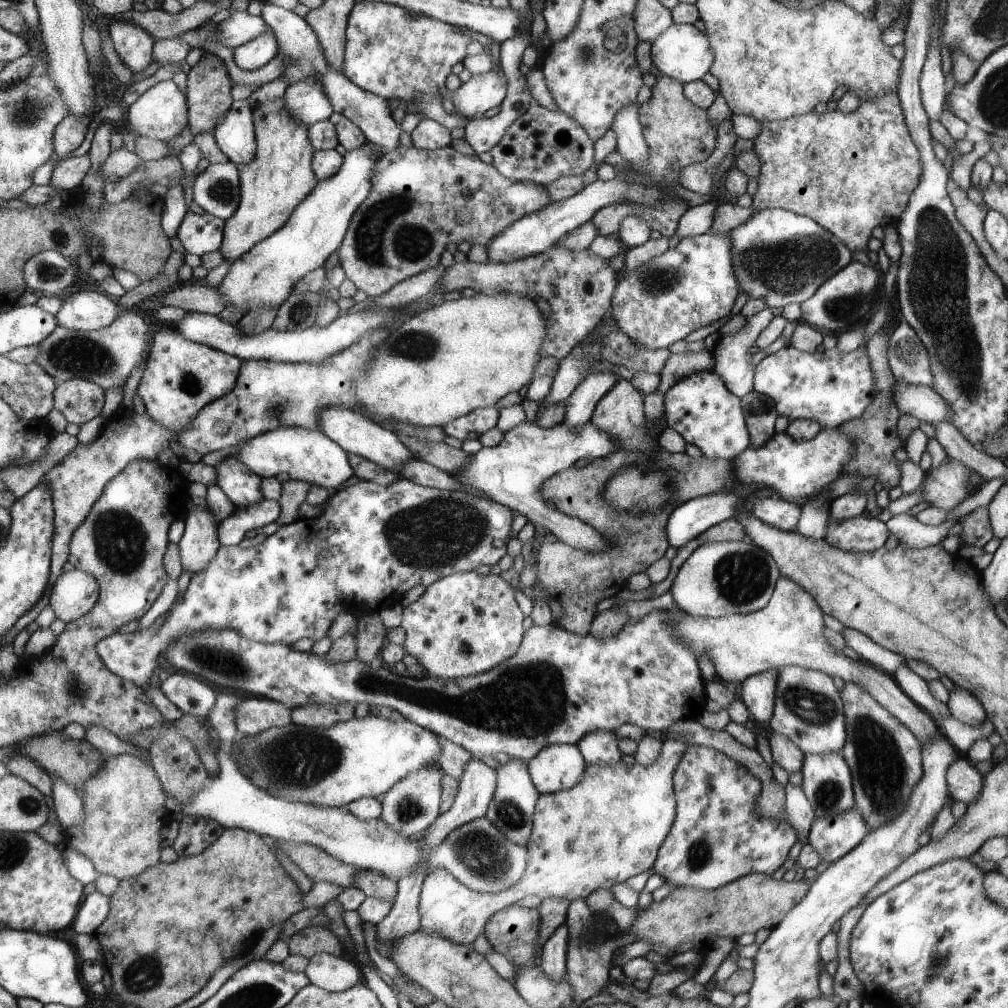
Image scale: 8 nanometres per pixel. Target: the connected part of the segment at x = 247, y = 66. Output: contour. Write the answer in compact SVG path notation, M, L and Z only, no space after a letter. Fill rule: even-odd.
M267 27L265 32L257 34L255 38L237 46L233 50L233 61L240 70L257 70L263 68L269 60L277 55L277 44L274 34Z

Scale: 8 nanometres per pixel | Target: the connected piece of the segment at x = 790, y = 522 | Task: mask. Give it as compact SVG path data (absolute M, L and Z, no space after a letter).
M777 497L755 499L752 516L780 530L794 531L795 524L799 521L800 506L779 500Z

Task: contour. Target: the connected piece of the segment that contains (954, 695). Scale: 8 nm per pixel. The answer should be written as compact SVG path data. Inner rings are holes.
M957 686L948 692L945 706L947 706L950 716L968 726L977 726L986 718L981 702L971 692Z

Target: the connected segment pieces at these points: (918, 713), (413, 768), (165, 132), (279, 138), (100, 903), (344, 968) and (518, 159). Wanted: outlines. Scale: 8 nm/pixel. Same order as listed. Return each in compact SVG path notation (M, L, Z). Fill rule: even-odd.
M781 574L771 599L760 611L717 619L679 616L669 611L667 616L673 622L673 628L677 628L681 637L696 650L697 656L705 654L713 662L715 675L725 680L725 683L742 683L750 675L771 668L778 671L787 666L811 669L827 673L829 677L838 677L845 684L857 684L857 688L863 688L877 704L887 709L901 724L905 724L906 728L911 729L917 740L921 740L921 744L933 740L933 734L939 731L931 717L928 718L923 709L919 709L905 696L891 676L868 661L851 660L844 656L841 650L833 648L824 634L823 610L812 594L806 592L789 576Z
M368 715L363 718L354 716L352 719L345 720L341 723L333 724L330 728L307 728L300 725L287 724L283 727L269 728L261 734L255 736L239 736L237 742L229 750L229 759L232 762L239 762L235 766L243 766L243 770L239 769L241 774L247 774L247 778L256 785L257 788L261 788L270 796L275 796L288 802L299 802L302 804L313 804L314 806L336 807L345 808L353 800L358 800L361 797L376 798L379 794L384 794L392 788L393 784L396 784L399 780L403 780L409 772L417 772L419 768L428 767L436 764L438 757L442 753L442 747L435 733L430 732L427 728L422 728L409 722L409 720L384 720L379 716Z
M171 80L151 86L128 107L127 131L135 132L138 136L147 136L154 140L171 140L188 124L187 98Z
M275 98L259 104L253 108L252 116L255 155L248 164L235 165L240 190L239 204L234 214L224 221L223 238L218 249L224 261L231 263L284 227L292 212L318 182L312 170L316 149L309 141L309 125L297 124L297 120L285 112L285 100Z
M95 891L87 896L80 906L72 928L77 934L95 934L97 928L108 920L111 912L112 898Z
M317 953L308 960L304 976L325 992L339 993L359 982L358 968L354 960L340 958L326 953Z
M532 104L519 116L515 118L503 138L495 144L488 152L493 157L493 168L495 168L501 176L505 176L507 180L516 182L533 182L539 186L546 187L551 182L560 177L569 177L570 175L583 175L583 172L589 168L593 162L593 141L591 141L583 128L563 112L554 112L545 110L539 105Z

